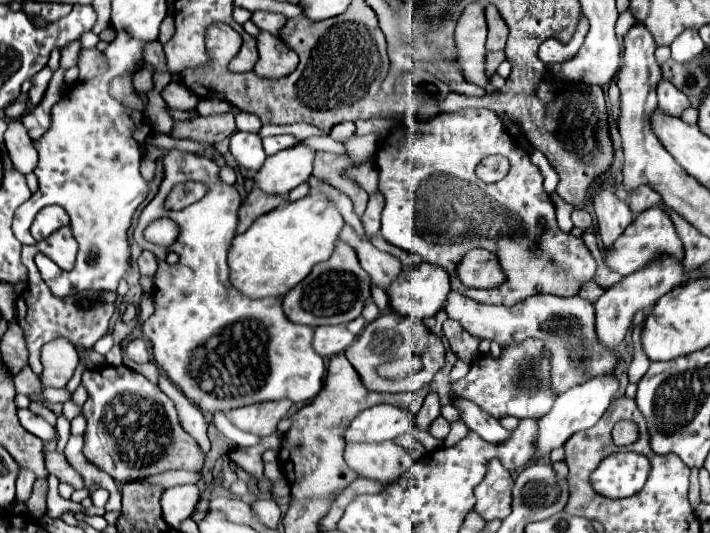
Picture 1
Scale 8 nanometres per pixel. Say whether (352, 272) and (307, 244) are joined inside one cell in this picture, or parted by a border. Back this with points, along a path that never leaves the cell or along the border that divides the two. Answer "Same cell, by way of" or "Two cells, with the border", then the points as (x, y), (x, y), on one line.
Two cells, with the border (282, 297), (299, 284), (301, 280), (304, 280), (311, 273), (313, 266), (328, 260), (332, 256), (338, 241)

